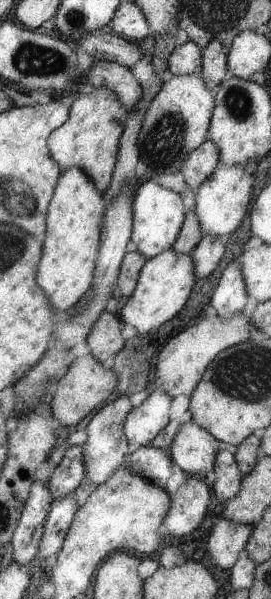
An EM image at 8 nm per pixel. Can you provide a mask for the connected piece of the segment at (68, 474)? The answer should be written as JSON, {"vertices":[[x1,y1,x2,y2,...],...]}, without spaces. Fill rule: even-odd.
{"vertices":[[75,445,69,447,63,455,61,463,57,465,49,483,49,491,53,499,61,499,74,494,85,478,85,465,83,465,83,449]]}

